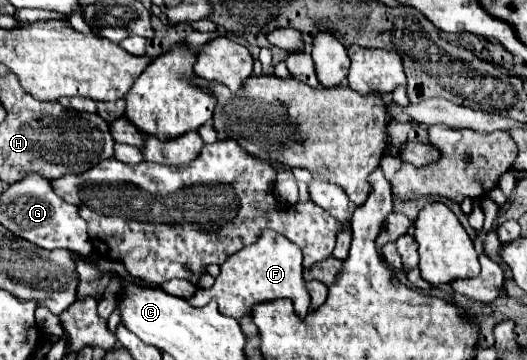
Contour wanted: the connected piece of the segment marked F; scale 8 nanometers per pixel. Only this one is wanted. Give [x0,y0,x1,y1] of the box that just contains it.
[188,229,310,319]

